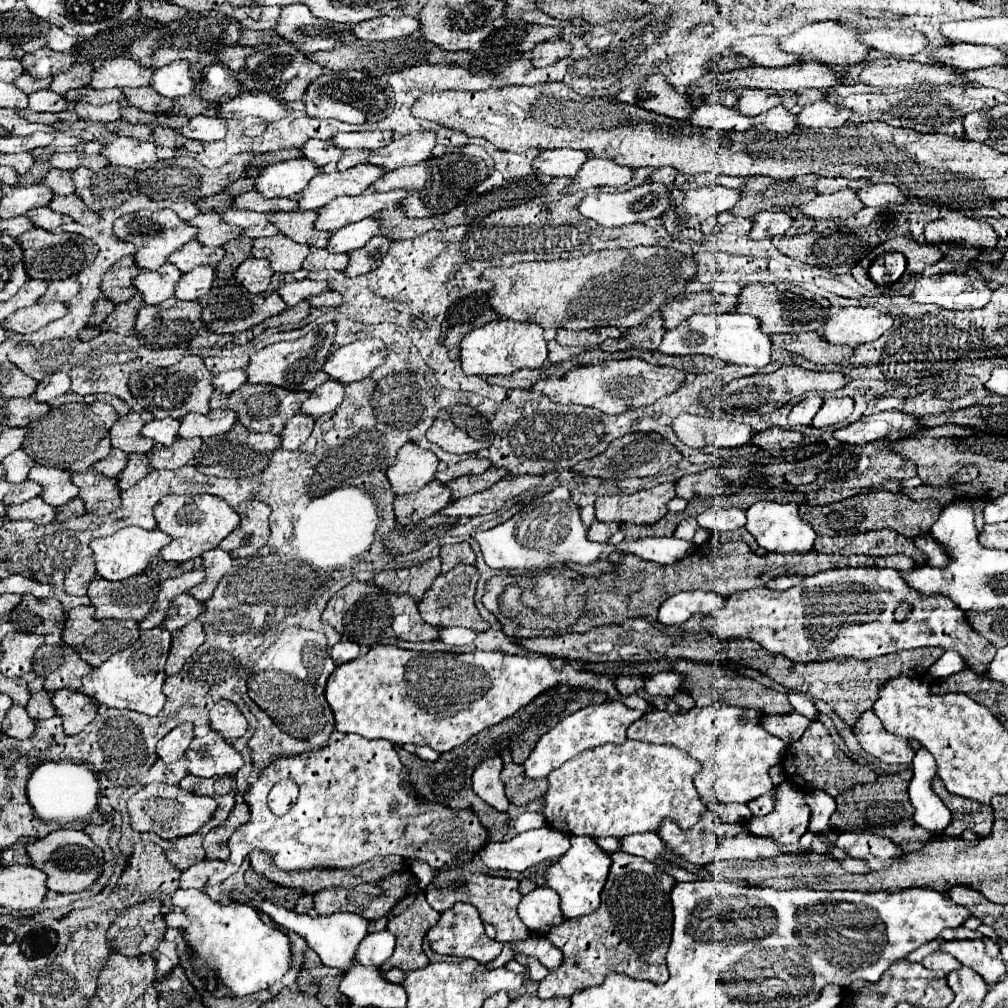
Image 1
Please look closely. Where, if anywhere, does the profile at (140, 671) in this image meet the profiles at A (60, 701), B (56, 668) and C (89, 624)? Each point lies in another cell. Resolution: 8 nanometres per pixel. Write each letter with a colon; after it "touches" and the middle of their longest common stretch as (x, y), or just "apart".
A: touches (92, 698)
B: touches (82, 678)
C: touches (119, 650)

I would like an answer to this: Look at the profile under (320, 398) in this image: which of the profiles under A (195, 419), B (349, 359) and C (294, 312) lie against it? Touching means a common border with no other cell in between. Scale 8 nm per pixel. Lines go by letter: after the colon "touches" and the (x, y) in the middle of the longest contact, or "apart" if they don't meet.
A: apart
B: touches (338, 380)
C: apart

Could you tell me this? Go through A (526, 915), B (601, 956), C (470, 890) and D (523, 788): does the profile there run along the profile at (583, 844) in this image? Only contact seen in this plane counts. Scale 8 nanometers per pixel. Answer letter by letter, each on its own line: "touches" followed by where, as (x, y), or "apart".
A: touches (558, 899)
B: touches (600, 892)
C: apart
D: apart

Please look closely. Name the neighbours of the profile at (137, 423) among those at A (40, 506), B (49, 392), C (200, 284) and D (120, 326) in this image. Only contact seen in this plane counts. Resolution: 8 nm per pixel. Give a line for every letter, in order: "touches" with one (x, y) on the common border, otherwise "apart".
A: apart
B: apart
C: apart
D: apart

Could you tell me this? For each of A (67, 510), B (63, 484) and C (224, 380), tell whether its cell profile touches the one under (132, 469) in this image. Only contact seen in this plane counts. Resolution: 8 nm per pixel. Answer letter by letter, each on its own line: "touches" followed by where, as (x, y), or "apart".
A: apart
B: apart
C: apart

